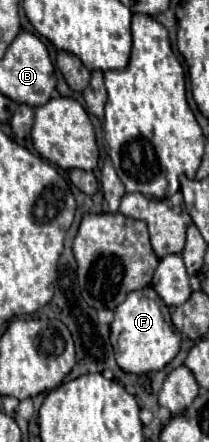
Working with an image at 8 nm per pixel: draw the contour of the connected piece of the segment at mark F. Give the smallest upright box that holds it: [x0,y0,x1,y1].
[110,286,180,374]

